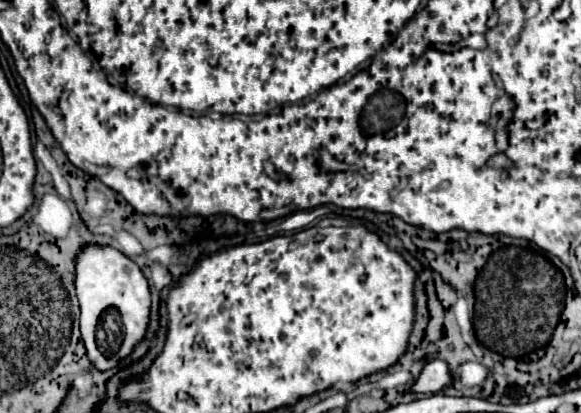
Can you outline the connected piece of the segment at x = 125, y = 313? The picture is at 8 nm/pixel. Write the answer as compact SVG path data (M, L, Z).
M83 245L75 257L75 285L81 305L81 339L87 355L99 371L111 369L127 357L147 331L151 293L141 269L121 251L109 245Z

